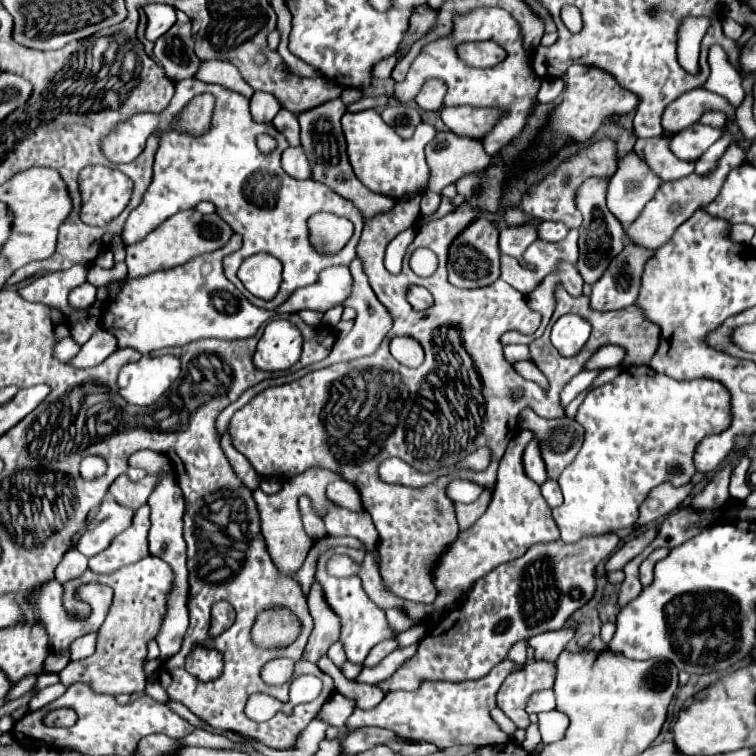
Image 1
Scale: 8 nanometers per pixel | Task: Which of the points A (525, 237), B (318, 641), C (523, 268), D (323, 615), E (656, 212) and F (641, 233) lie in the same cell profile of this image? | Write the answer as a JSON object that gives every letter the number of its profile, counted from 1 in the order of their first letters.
{"A":1,"B":2,"C":3,"D":2,"E":4,"F":4}

